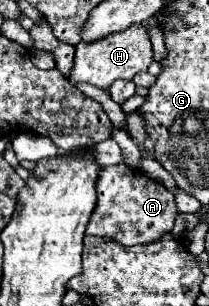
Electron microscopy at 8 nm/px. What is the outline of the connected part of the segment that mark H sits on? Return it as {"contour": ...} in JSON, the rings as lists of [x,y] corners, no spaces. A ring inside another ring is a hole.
{"contour":[[[133,24],[119,34],[109,34],[99,38],[97,42],[79,42],[75,48],[75,64],[69,76],[71,84],[89,82],[97,88],[109,88],[117,78],[133,80],[137,72],[147,72],[149,64],[153,62],[153,48],[147,36],[147,28],[141,24]]]}

